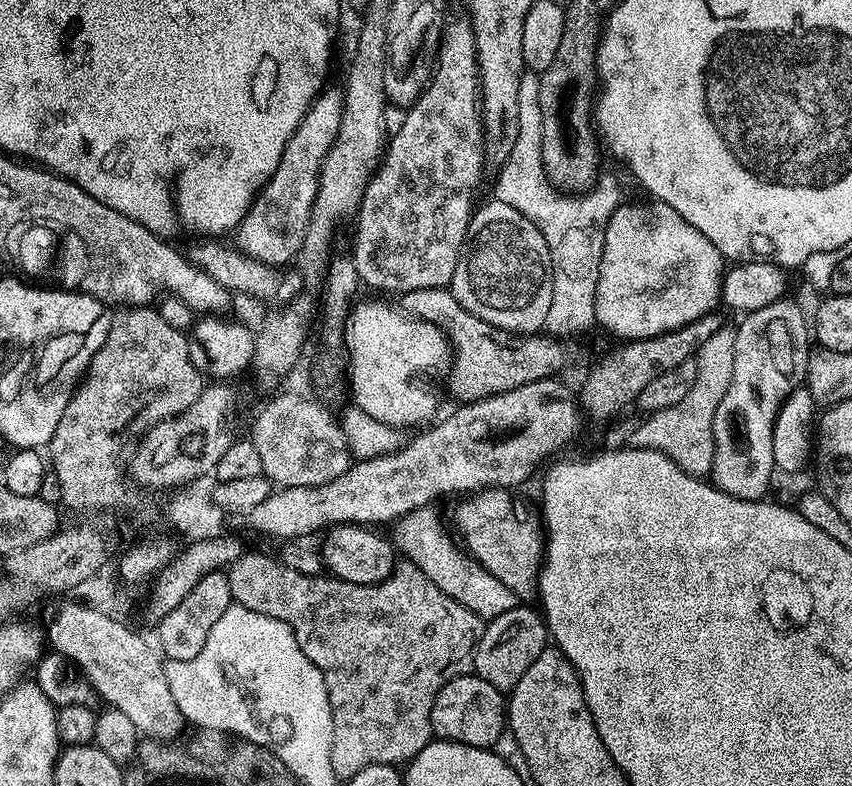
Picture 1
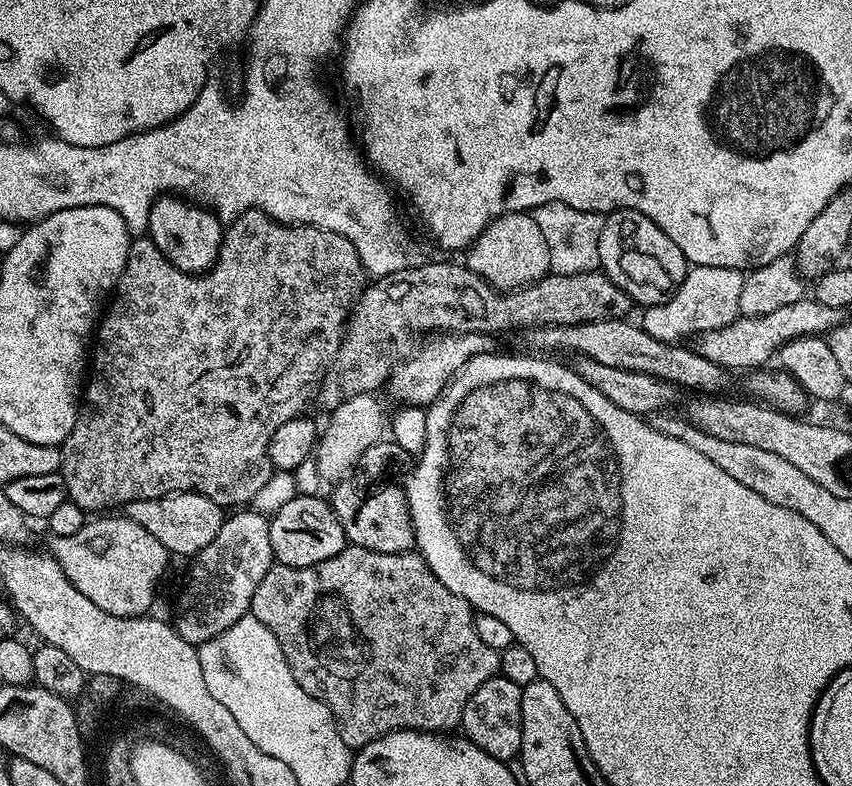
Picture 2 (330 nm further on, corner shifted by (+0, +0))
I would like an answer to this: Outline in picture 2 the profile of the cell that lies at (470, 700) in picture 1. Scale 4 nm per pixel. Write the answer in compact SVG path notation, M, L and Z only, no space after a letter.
M497 674L491 676L474 694L470 694L470 702L466 702L466 710L460 719L463 735L474 746L486 750L494 758L512 762L519 757L522 746L522 694L521 687L510 678Z

